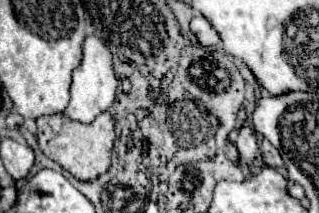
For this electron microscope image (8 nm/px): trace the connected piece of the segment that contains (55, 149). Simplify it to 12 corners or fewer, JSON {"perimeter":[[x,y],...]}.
{"perimeter":[[36,119],[42,153],[76,179],[106,173],[114,119]]}

